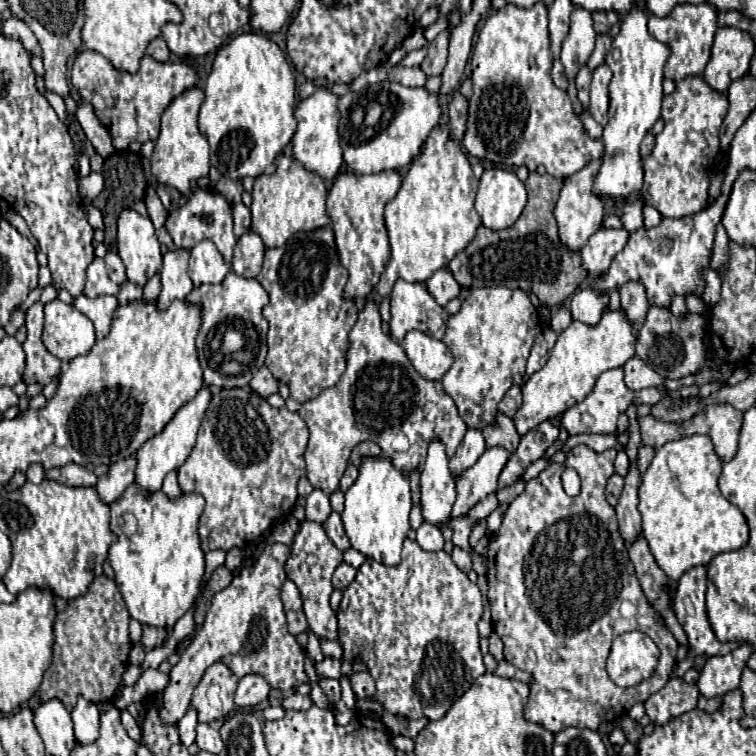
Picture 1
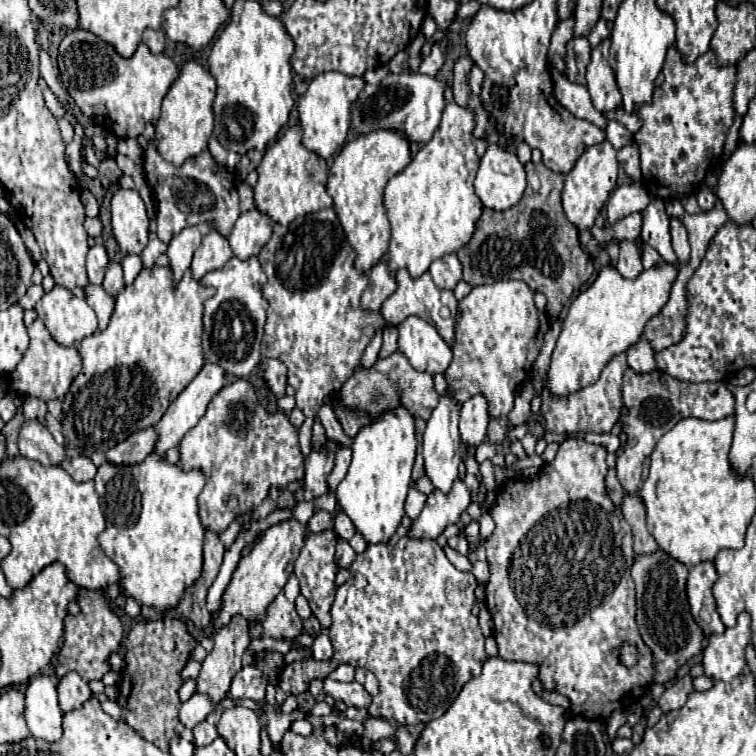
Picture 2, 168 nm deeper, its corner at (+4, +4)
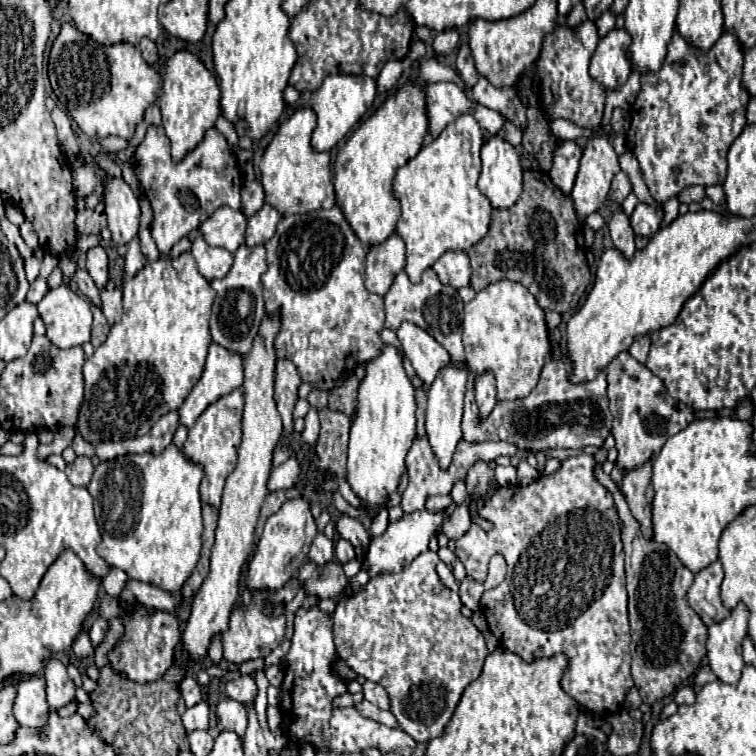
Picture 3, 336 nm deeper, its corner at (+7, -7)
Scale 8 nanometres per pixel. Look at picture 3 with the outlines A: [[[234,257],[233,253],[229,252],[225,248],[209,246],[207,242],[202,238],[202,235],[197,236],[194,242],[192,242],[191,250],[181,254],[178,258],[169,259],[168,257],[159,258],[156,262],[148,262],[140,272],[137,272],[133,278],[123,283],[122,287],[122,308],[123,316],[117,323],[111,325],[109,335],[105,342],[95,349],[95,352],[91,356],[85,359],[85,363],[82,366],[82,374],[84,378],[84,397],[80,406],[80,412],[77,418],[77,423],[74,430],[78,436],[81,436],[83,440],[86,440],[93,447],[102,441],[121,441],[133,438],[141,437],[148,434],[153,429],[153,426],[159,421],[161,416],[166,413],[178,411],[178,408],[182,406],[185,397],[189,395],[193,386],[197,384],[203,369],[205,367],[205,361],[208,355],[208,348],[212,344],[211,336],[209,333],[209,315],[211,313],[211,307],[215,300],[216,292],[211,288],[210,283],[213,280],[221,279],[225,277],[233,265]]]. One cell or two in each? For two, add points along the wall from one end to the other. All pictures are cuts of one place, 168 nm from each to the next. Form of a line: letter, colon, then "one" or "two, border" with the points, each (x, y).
A: two, border (190, 251), (198, 271), (210, 282)

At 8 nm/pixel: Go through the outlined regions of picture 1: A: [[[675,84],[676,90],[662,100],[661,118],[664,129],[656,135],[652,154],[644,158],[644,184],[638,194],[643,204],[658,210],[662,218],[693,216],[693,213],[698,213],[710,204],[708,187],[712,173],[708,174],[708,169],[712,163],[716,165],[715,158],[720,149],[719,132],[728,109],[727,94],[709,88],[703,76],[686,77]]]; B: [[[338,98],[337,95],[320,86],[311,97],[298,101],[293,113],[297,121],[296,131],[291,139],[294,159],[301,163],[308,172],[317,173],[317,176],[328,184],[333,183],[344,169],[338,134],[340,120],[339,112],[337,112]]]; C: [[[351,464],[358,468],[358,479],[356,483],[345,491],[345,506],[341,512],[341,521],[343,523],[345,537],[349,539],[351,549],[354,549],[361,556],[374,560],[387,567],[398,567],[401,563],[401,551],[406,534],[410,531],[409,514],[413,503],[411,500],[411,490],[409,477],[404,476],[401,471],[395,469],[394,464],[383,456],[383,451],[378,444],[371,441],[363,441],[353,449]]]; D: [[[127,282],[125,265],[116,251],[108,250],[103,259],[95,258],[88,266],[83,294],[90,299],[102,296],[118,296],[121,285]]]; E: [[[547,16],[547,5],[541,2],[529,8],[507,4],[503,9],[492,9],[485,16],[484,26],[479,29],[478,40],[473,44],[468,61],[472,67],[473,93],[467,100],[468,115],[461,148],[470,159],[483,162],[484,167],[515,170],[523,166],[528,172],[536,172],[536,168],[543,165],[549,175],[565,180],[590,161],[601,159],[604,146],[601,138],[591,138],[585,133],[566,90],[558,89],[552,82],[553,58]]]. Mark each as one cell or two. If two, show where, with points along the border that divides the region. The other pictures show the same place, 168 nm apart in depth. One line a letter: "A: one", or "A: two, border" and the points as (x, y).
A: one
B: one
C: two, border (383, 456), (367, 457), (358, 468)
D: two, border (103, 259), (107, 274), (120, 285)
E: one

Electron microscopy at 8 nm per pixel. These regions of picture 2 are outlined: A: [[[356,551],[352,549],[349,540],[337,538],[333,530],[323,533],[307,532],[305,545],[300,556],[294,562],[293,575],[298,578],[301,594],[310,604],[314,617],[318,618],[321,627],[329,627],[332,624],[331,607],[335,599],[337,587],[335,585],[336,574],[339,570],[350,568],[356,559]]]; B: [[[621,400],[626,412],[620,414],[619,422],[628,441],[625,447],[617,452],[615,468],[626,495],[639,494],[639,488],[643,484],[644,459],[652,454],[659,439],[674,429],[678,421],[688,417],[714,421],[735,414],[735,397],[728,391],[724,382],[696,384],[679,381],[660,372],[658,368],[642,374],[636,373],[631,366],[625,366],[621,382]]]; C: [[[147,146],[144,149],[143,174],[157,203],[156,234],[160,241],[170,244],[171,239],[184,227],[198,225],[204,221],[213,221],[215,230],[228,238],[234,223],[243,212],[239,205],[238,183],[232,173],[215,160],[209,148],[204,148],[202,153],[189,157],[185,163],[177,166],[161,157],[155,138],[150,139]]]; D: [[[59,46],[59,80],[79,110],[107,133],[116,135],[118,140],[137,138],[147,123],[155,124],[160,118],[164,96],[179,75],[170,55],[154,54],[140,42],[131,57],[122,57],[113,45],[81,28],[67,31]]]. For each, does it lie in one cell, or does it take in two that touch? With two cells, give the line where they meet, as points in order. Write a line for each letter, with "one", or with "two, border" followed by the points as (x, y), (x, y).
A: two, border (337, 538), (334, 557), (339, 569)
B: one
C: one
D: one

